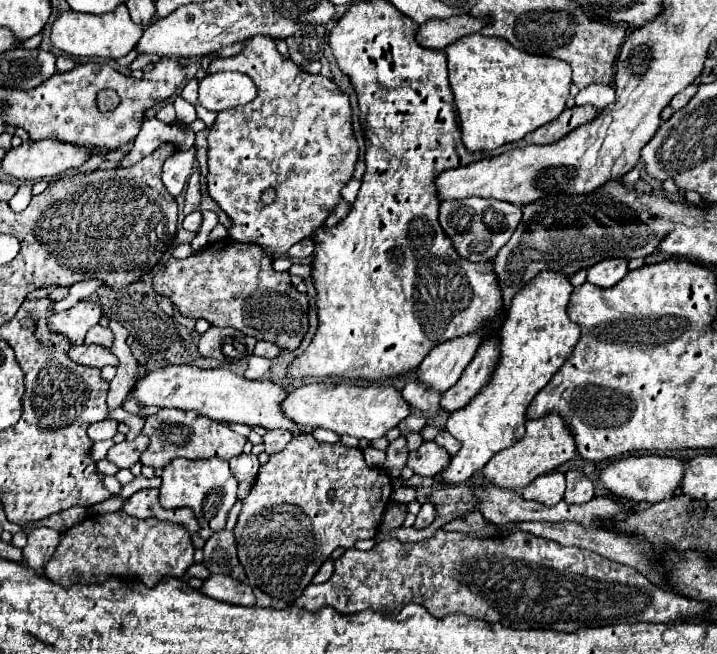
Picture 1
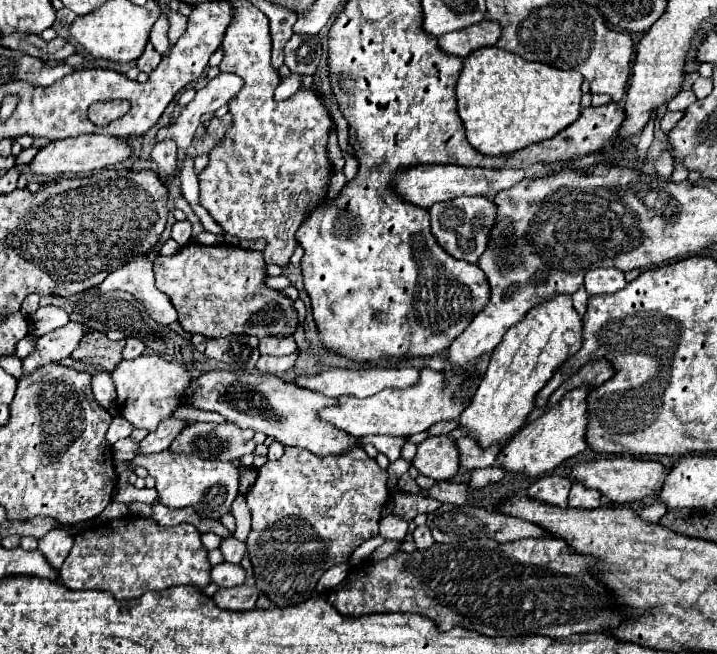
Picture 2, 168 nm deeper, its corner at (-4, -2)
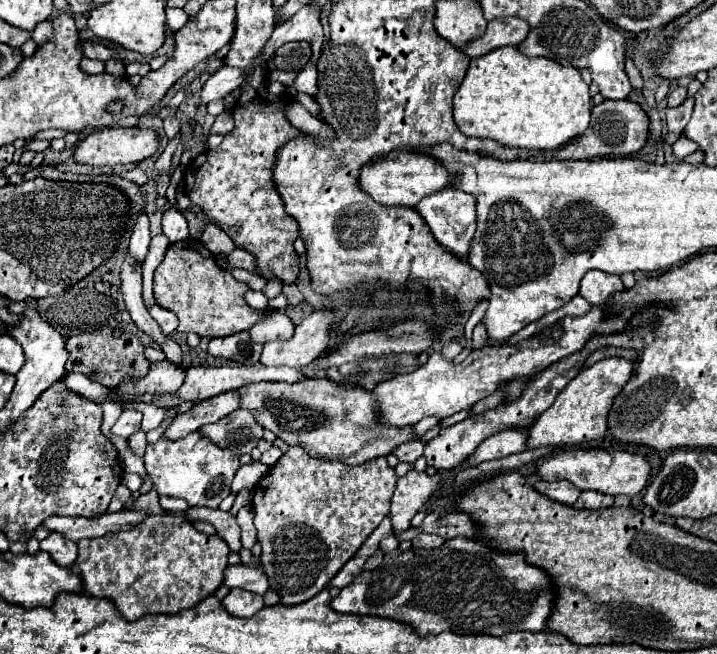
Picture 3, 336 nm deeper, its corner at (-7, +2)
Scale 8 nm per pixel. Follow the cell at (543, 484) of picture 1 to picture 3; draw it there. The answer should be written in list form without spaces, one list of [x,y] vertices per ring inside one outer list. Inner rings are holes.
[[[538,479],[534,483],[534,489],[558,503],[564,503],[564,505],[574,505],[580,495],[580,489],[576,489],[570,481],[542,481],[542,479]]]

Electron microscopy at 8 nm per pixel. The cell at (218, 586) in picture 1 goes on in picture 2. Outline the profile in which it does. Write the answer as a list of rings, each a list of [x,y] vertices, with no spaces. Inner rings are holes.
[[[241,585],[241,587],[231,587],[231,589],[219,589],[213,595],[213,601],[217,607],[227,609],[227,611],[251,611],[255,609],[257,597],[259,597],[257,587]]]

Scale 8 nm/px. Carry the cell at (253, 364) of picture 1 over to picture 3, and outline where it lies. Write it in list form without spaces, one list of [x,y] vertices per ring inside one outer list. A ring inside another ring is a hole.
[[[312,313],[296,325],[294,337],[288,341],[272,341],[264,345],[262,365],[286,365],[302,369],[309,378],[326,377],[324,370],[313,367],[312,361],[328,347],[328,329],[334,317],[328,313]]]

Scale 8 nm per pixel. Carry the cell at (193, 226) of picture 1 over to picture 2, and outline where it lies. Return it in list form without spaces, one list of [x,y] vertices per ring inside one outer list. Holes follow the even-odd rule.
[[[177,221],[171,229],[171,239],[175,239],[179,245],[187,245],[191,243],[191,223],[185,221]]]

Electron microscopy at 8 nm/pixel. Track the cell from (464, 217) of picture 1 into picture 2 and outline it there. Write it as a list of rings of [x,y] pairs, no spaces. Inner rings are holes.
[[[455,197],[451,201],[435,203],[429,209],[431,215],[431,233],[435,235],[437,243],[455,259],[477,263],[479,255],[487,247],[487,239],[495,221],[495,203],[487,197]]]

